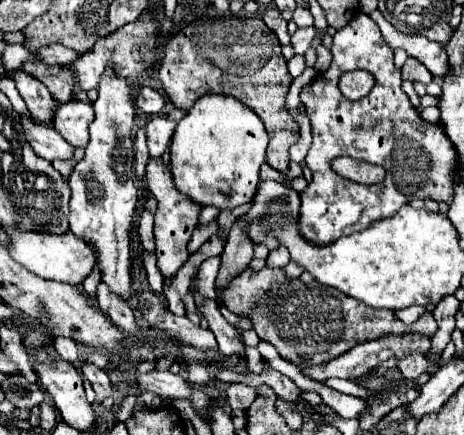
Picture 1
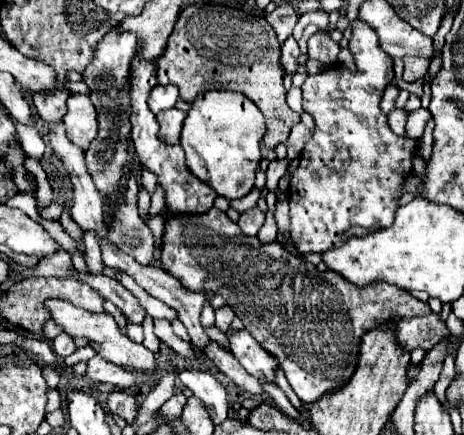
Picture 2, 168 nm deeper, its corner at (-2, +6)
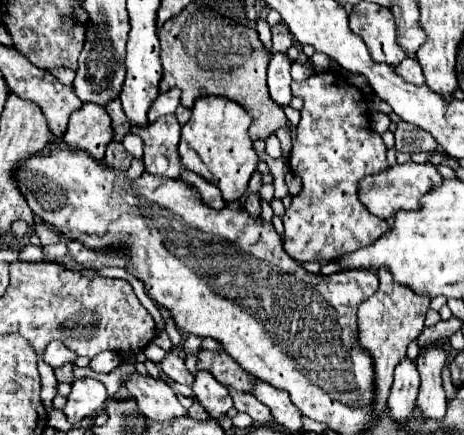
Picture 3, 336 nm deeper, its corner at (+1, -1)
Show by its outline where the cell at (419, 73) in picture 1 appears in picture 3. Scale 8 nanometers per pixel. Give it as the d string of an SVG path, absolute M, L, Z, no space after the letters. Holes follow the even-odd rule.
M405 58L401 64L395 66L395 72L397 72L399 76L403 76L405 80L409 80L411 84L417 84L417 86L423 86L423 84L425 84L421 66L417 64L415 58Z

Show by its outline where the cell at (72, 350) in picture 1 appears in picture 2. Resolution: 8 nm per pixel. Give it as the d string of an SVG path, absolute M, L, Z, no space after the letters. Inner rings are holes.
M60 333L54 341L52 341L52 349L56 351L56 355L58 357L68 357L68 355L72 355L74 351L76 351L76 345L74 345L74 339L72 337L68 337L66 333Z

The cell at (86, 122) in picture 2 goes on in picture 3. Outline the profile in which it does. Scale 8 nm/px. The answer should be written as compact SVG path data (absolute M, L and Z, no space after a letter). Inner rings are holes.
M83 104L81 110L73 112L69 118L69 128L63 136L65 146L71 148L81 148L81 150L89 150L91 156L95 156L97 160L103 160L105 156L105 148L107 144L113 140L113 126L111 126L111 118L107 114L107 110L99 104Z

